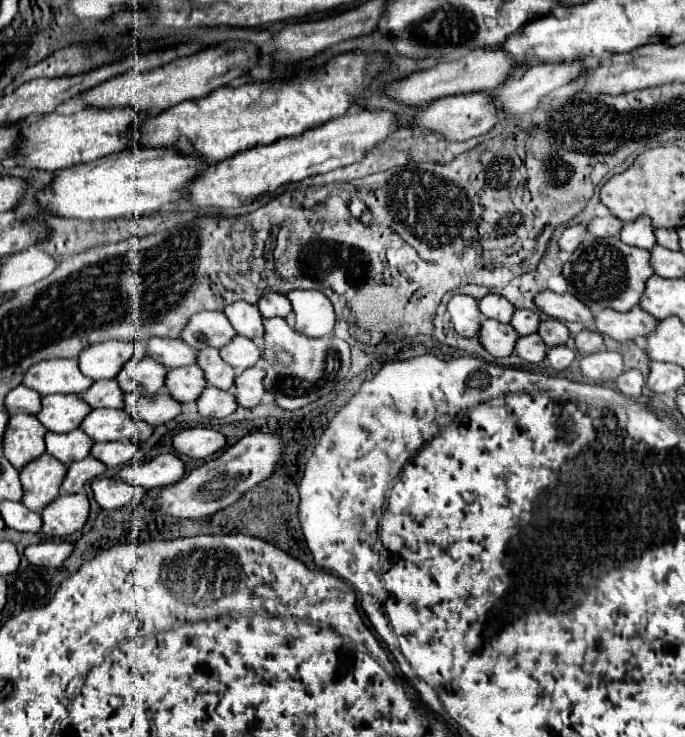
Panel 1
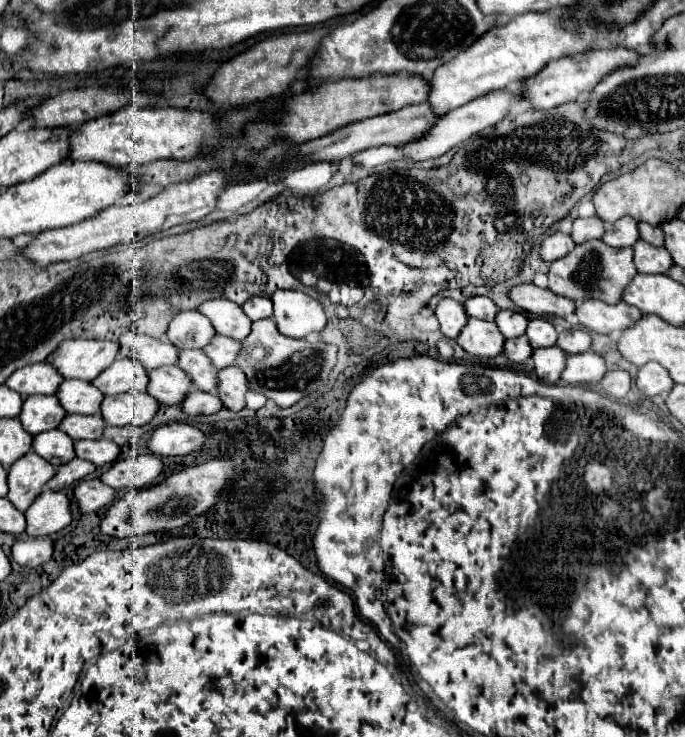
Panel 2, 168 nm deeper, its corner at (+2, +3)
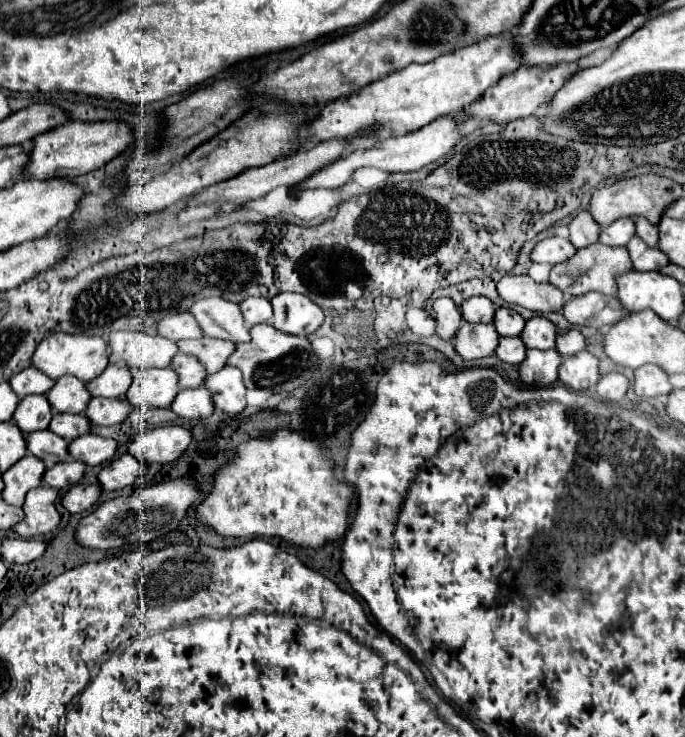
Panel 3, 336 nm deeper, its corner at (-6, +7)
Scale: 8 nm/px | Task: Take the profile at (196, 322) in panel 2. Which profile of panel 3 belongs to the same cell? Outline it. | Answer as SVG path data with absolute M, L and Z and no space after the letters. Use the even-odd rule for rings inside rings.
M184 311L184 313L176 313L176 315L166 315L158 323L158 335L164 335L166 339L172 339L172 341L200 339L202 329L198 327L196 319L188 311Z

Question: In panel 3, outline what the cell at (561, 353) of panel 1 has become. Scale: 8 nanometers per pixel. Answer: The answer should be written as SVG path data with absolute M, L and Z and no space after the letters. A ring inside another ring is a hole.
M528 349L526 359L520 363L520 383L526 387L546 387L552 385L558 379L558 367L560 367L560 353L556 349L540 351L540 349Z

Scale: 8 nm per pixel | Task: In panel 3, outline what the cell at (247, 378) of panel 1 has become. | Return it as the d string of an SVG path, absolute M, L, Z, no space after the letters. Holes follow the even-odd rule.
M224 367L218 373L208 375L204 387L212 393L214 407L228 415L236 415L246 407L246 387L242 383L242 373L236 367Z

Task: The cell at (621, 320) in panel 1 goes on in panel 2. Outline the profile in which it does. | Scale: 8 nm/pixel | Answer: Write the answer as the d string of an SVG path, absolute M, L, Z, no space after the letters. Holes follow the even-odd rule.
M588 299L588 301L578 303L576 315L588 331L602 333L602 335L622 333L624 329L628 329L628 325L636 323L642 317L640 309L636 309L624 301L620 301L616 305L608 305L598 299Z

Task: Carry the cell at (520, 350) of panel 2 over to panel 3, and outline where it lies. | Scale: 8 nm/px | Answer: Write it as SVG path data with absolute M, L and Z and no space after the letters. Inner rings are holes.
M500 337L496 347L496 357L510 365L520 365L526 357L526 347L520 341L520 337Z

